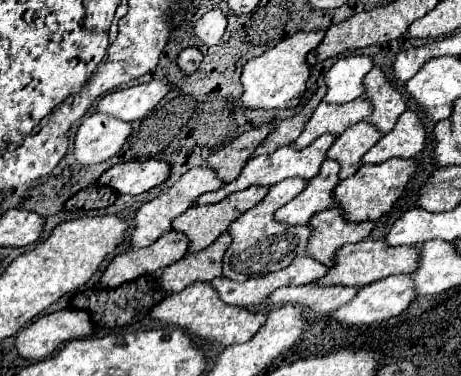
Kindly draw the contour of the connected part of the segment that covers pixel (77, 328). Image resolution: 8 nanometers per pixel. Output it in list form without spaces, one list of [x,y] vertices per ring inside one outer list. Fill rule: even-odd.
[[[60,310],[46,314],[24,328],[16,338],[16,350],[26,360],[42,360],[56,352],[64,342],[86,338],[94,332],[94,324],[86,310]]]

